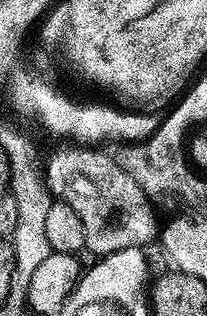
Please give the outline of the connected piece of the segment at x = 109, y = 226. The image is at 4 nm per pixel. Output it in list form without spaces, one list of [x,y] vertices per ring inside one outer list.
[[[69,147],[61,149],[50,159],[47,169],[50,174],[61,173],[60,192],[65,194],[67,203],[71,203],[71,211],[75,211],[75,227],[77,228],[77,241],[82,246],[94,249],[101,255],[109,255],[116,245],[125,249],[153,249],[161,241],[161,232],[165,225],[161,217],[152,209],[150,198],[146,197],[144,189],[136,185],[129,177],[121,174],[119,163],[115,163],[108,152],[100,153],[97,147]]]

